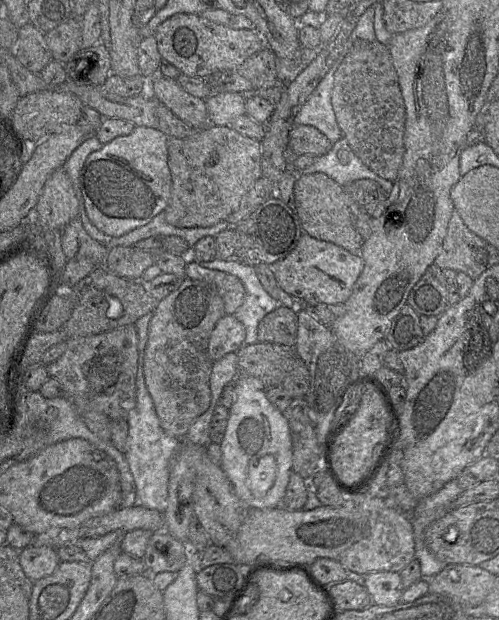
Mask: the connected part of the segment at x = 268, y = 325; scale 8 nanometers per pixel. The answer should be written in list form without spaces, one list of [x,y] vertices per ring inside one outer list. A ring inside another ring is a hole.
[[[279,305],[259,322],[257,328],[258,342],[294,347],[297,338],[297,327],[297,310]]]

